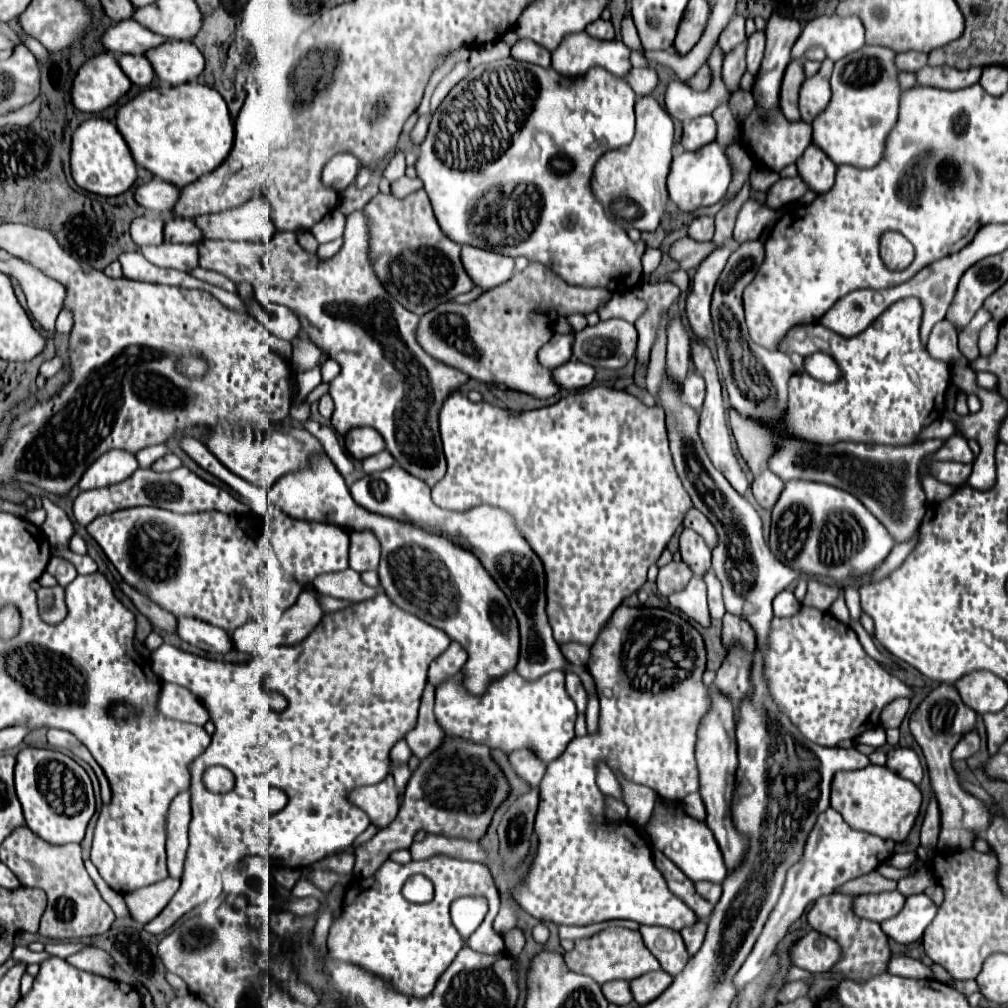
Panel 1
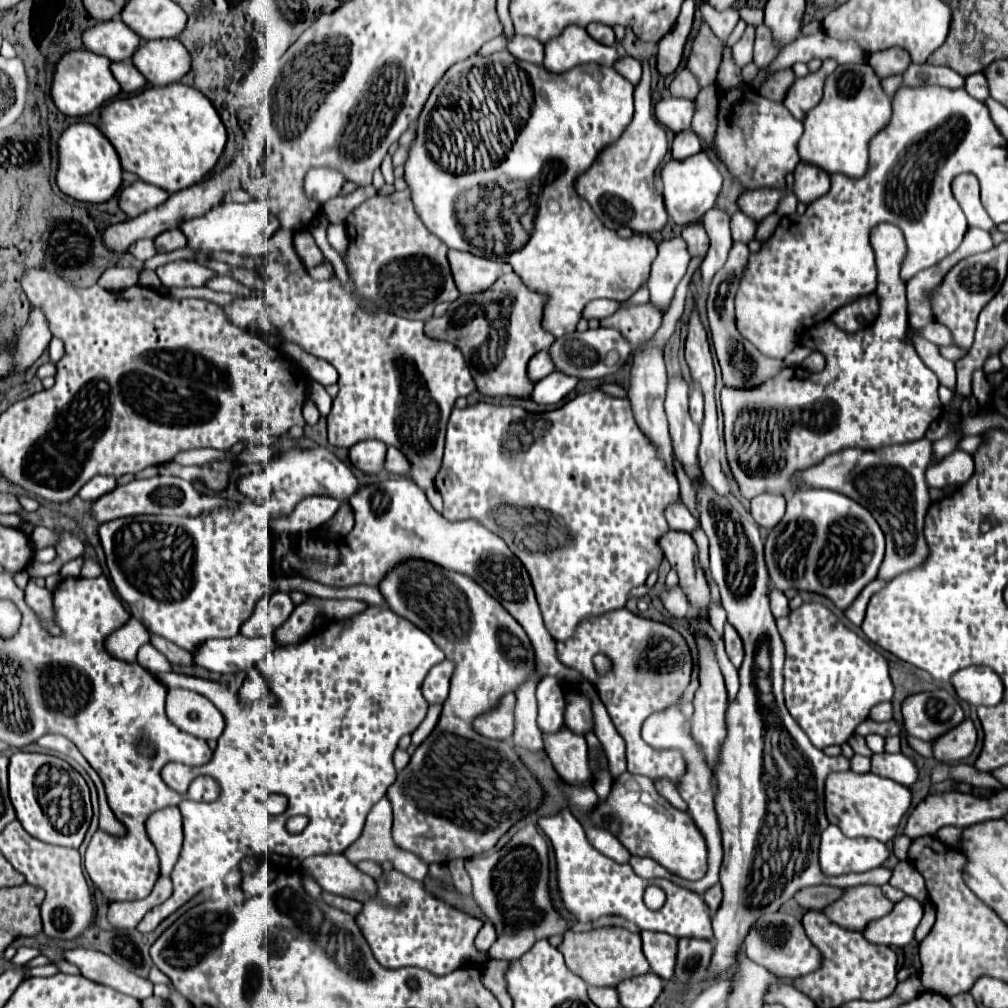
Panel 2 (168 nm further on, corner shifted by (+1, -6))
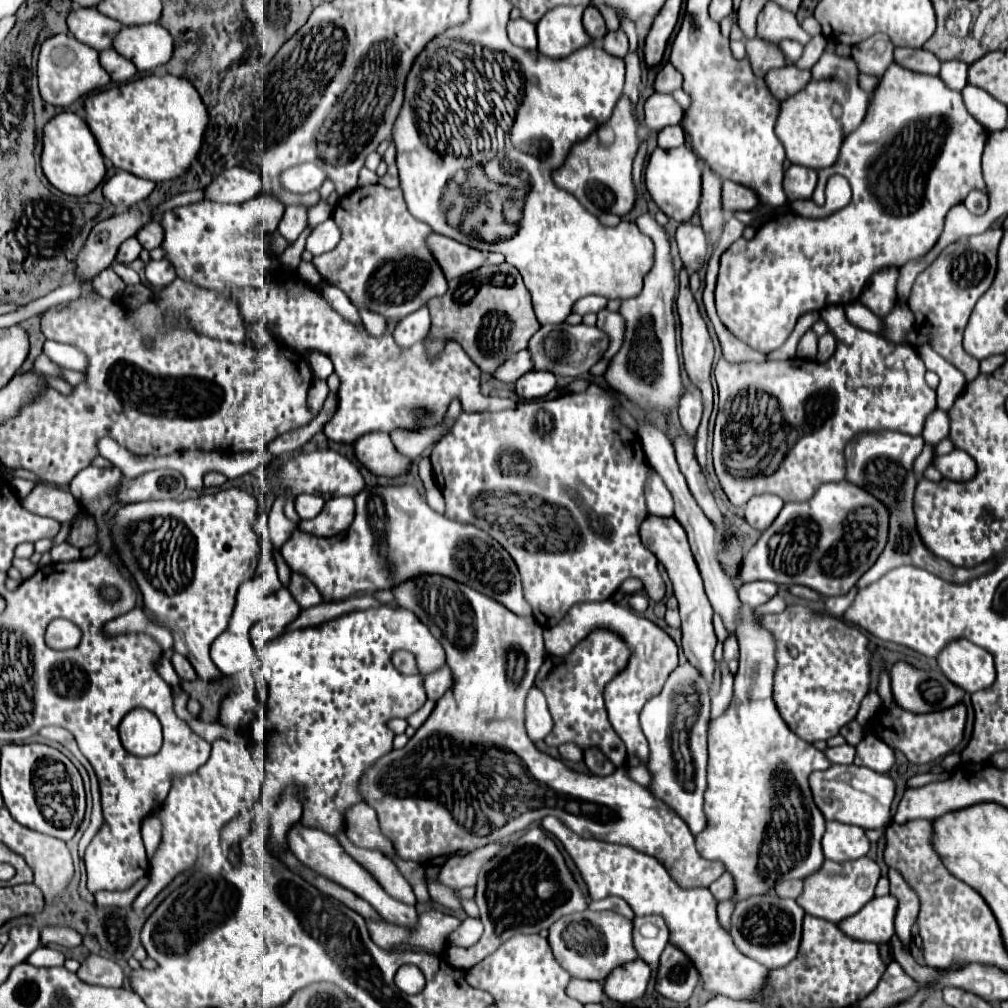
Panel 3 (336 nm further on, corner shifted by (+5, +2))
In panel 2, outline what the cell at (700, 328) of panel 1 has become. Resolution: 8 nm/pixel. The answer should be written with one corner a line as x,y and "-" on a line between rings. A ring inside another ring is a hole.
712,208
702,218
702,222
704,222
706,232
710,236
710,250
708,250
708,254
700,266
702,284
708,286
712,276
724,266
728,252
732,248
732,238
730,238
730,228
728,228
730,216
720,208

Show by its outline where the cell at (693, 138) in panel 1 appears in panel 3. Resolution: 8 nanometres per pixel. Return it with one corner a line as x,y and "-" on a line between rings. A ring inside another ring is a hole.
666,126
662,132
658,132
658,146
664,150
678,148
684,144
684,132
680,126

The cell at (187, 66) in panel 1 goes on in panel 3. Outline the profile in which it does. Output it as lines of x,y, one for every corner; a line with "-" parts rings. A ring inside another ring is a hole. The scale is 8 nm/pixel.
160,24
122,26
112,38
112,48
134,62
138,72
164,66
174,50
172,36

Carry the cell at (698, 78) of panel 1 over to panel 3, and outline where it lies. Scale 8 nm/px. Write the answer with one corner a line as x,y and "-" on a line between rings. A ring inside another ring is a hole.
666,62
660,72
656,74
656,82
654,82
654,90
662,92
662,94
670,94
674,90
682,88
682,74
670,64

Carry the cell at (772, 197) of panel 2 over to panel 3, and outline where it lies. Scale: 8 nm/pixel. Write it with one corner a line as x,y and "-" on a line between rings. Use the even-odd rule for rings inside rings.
732,180
722,182
722,210
738,212
738,210
754,210
758,206
758,196

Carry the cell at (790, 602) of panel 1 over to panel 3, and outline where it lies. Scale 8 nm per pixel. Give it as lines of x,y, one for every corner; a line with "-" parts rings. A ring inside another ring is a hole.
748,582
740,586
738,596
744,606
754,608
768,602
776,592
778,592
778,586
774,582

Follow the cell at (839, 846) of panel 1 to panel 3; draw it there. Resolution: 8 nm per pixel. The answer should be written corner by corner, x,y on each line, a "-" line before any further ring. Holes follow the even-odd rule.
826,822
822,850
826,858
834,862
844,862
844,860
856,860
866,856
866,852
870,850
870,842
864,836
864,830
858,826

